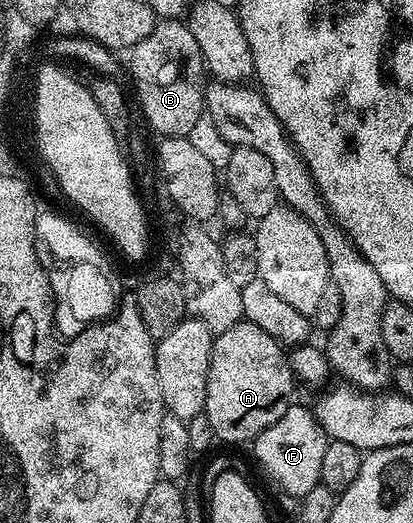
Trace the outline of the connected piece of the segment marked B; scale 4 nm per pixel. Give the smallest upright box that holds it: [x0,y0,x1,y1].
[128,18,203,138]

